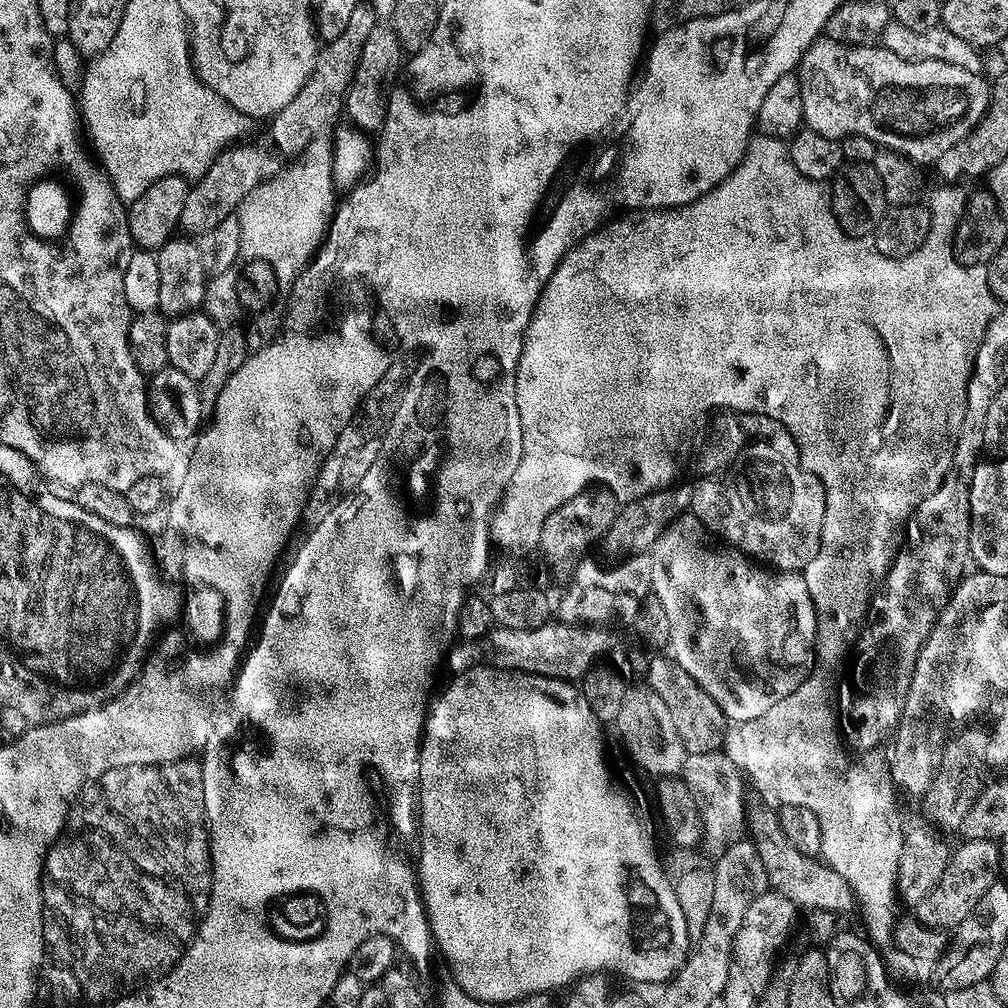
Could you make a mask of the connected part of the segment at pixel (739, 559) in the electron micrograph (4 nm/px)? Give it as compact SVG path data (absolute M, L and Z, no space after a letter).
M691 514L679 516L652 543L650 555L652 557L652 592L658 598L662 598L662 606L666 609L670 621L668 648L671 659L675 660L678 666L682 666L682 670L686 670L686 674L690 674L690 678L694 678L694 682L698 682L698 686L702 686L702 690L706 690L706 694L710 694L710 698L714 698L714 702L718 702L718 706L724 711L724 715L728 717L729 721L736 724L750 722L750 718L758 718L762 714L766 714L766 710L770 710L770 706L774 706L774 702L782 702L782 698L786 698L786 694L790 694L794 690L798 690L798 686L802 686L802 682L812 673L812 666L816 662L816 611L814 602L810 598L810 590L806 590L806 582L800 572L773 570L771 567L745 556L737 548L731 547L713 536L708 531L708 527L697 516Z

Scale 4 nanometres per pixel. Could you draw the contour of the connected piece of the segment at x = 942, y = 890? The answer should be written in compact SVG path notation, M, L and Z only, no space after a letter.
M965 839L949 855L948 865L938 878L938 882L924 898L915 901L914 916L926 927L940 928L943 930L955 929L978 906L978 898L986 894L986 890L997 880L1000 868L1000 844L995 840L970 840Z

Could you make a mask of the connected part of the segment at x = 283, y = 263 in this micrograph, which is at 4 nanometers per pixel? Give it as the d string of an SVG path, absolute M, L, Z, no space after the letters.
M320 142L310 143L304 147L304 151L284 169L279 176L273 176L266 184L260 184L240 203L238 215L242 226L241 253L248 260L261 260L266 262L274 270L276 281L282 286L290 286L296 277L304 270L304 265L311 261L317 248L320 247L330 219L330 213L334 208L332 200L332 149L320 145Z

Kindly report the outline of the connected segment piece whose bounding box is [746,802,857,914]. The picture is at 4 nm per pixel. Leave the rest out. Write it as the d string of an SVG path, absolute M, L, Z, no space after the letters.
M760 803L764 804L747 805L746 818L752 845L758 850L758 858L762 858L762 870L766 872L769 889L795 904L800 910L817 908L845 914L844 912L850 911L851 908L855 909L856 896L846 884L845 878L828 867L824 860L803 856L798 846L794 846L794 842L790 842L790 838L782 834L779 811L771 803Z

